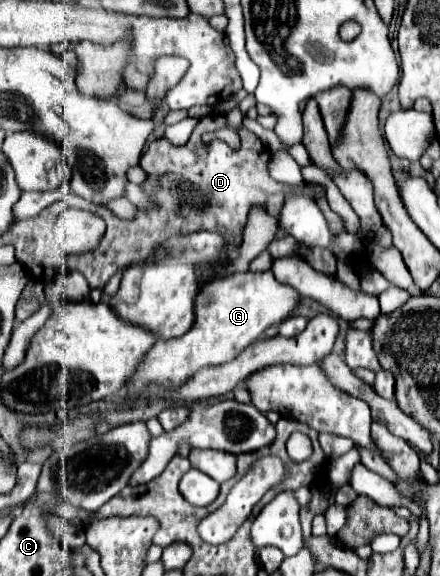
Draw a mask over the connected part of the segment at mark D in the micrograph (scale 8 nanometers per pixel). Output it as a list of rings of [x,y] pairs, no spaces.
[[[209,114],[205,118],[199,120],[199,124],[195,126],[189,142],[185,146],[173,146],[167,140],[159,138],[153,140],[147,148],[147,154],[143,156],[143,160],[147,158],[147,194],[155,200],[155,208],[153,210],[143,210],[139,208],[133,220],[123,220],[117,218],[113,212],[103,212],[103,210],[91,210],[87,206],[83,206],[83,200],[77,196],[77,206],[85,208],[97,216],[101,216],[107,224],[105,236],[101,238],[99,246],[93,248],[91,252],[85,252],[81,256],[77,256],[77,270],[87,278],[91,288],[103,288],[109,278],[113,274],[117,274],[117,270],[137,262],[137,260],[149,260],[149,256],[153,256],[153,246],[163,242],[165,238],[173,236],[173,234],[189,234],[189,232],[197,232],[197,230],[207,230],[207,232],[217,232],[217,234],[225,234],[225,238],[233,238],[237,234],[243,234],[245,222],[247,222],[247,212],[251,206],[255,204],[263,204],[269,214],[277,216],[281,210],[281,202],[285,200],[285,188],[279,188],[279,182],[275,182],[268,172],[268,163],[270,160],[270,150],[267,150],[259,138],[249,132],[247,128],[239,130],[241,136],[241,146],[237,150],[233,150],[229,144],[221,142],[221,140],[213,140],[211,144],[205,144],[201,140],[201,136],[209,130],[217,130],[225,124],[225,118],[219,114]]]

